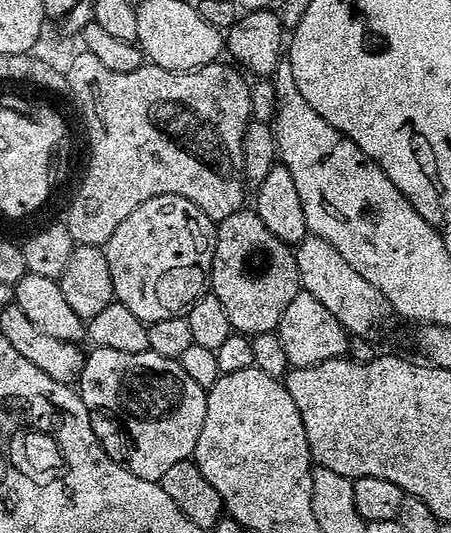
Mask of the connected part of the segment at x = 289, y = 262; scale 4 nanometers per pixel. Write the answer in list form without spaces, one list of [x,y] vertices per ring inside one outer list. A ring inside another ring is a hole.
[[[254,209],[233,212],[217,223],[209,290],[221,300],[232,331],[248,336],[278,331],[281,312],[301,292],[295,251],[265,228]]]

